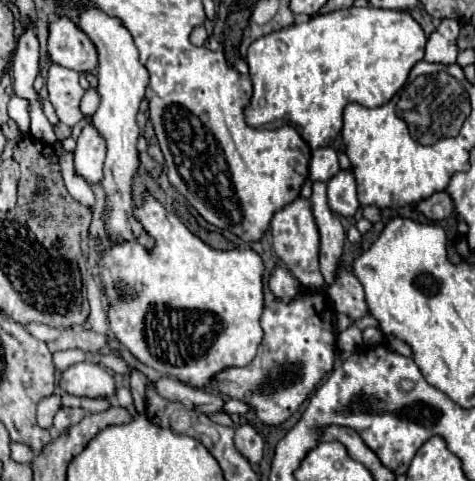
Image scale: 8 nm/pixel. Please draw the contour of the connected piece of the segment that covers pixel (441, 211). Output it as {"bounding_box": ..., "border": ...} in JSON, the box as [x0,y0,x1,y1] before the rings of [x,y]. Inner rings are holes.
{"bounding_box":[418,192,454,220],"border":[[[448,192],[432,194],[430,198],[426,198],[418,204],[418,210],[430,220],[444,220],[444,218],[454,214],[454,206],[452,206],[452,200],[450,200]]]}

